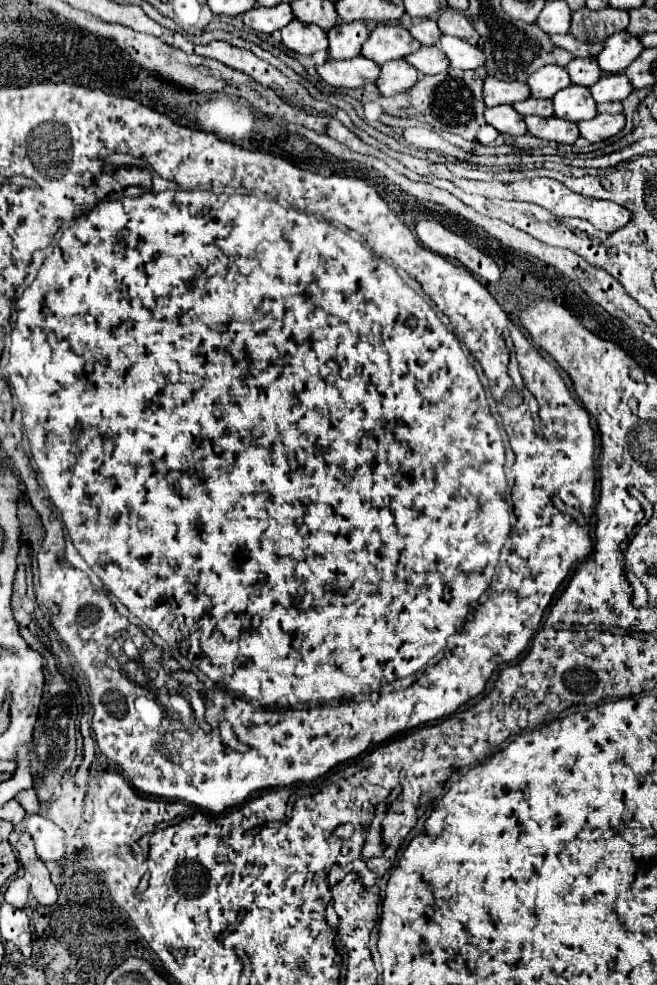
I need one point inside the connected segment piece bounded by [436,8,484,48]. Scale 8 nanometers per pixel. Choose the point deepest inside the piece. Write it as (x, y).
(452, 22)

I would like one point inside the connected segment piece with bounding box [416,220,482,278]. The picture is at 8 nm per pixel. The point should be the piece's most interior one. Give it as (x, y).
(433, 235)

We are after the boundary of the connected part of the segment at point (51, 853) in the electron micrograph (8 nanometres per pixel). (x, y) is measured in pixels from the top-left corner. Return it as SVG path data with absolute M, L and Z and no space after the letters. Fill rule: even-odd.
M32 816L26 824L26 832L30 832L32 838L36 840L38 856L44 862L60 860L64 856L64 848L66 848L64 832L56 824L52 824L50 820L46 820L42 816ZM34 826L38 826L38 828L34 828Z

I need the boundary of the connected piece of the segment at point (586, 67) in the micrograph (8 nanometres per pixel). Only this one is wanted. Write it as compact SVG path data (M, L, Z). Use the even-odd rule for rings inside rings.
M586 56L586 58L574 58L568 66L566 66L570 78L574 84L580 84L580 86L592 86L600 80L602 76L602 70L596 62L594 56Z

